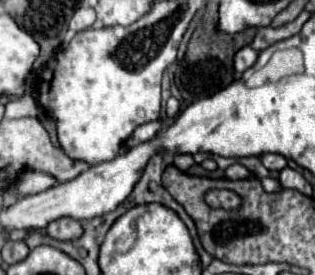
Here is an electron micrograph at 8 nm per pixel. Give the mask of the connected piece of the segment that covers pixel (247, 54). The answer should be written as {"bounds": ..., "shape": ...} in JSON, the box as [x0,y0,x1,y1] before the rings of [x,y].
{"bounds":[235,47,257,73],"shape":[[[243,47],[243,49],[239,49],[237,55],[235,55],[235,71],[237,71],[237,73],[247,71],[255,61],[257,61],[257,51],[251,49],[251,47]]]}

